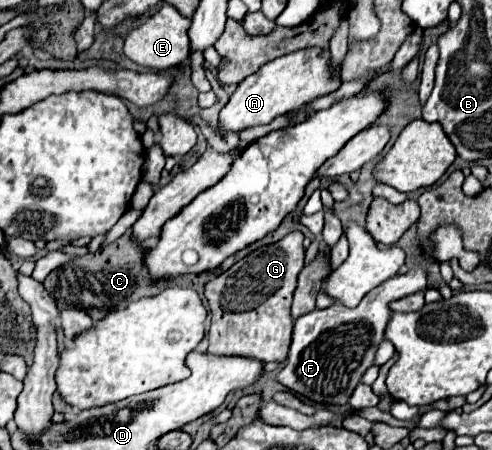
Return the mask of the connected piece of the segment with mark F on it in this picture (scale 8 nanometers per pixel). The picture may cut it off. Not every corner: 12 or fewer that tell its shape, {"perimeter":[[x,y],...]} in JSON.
{"perimeter":[[420,262],[294,322],[276,380],[324,406],[372,366],[390,302],[426,288]]}

